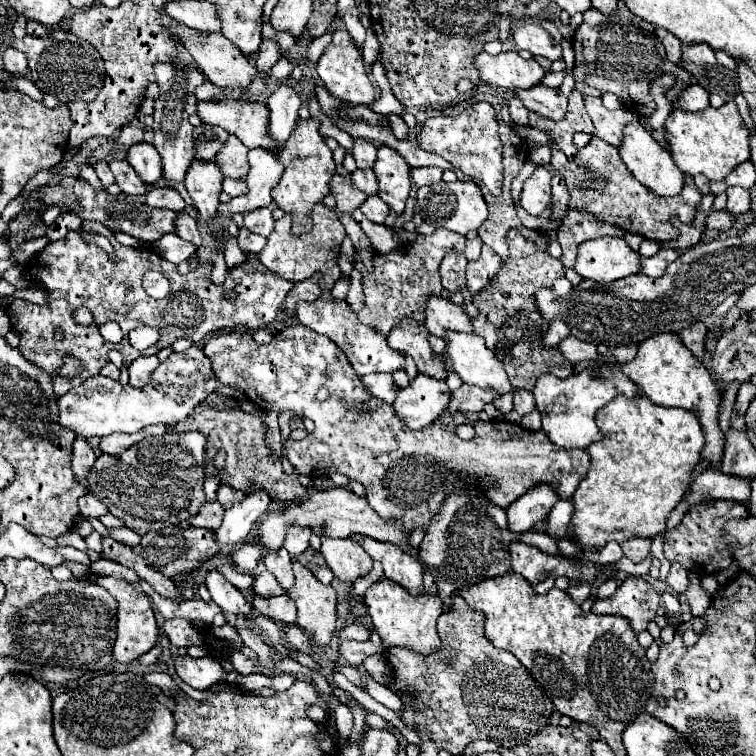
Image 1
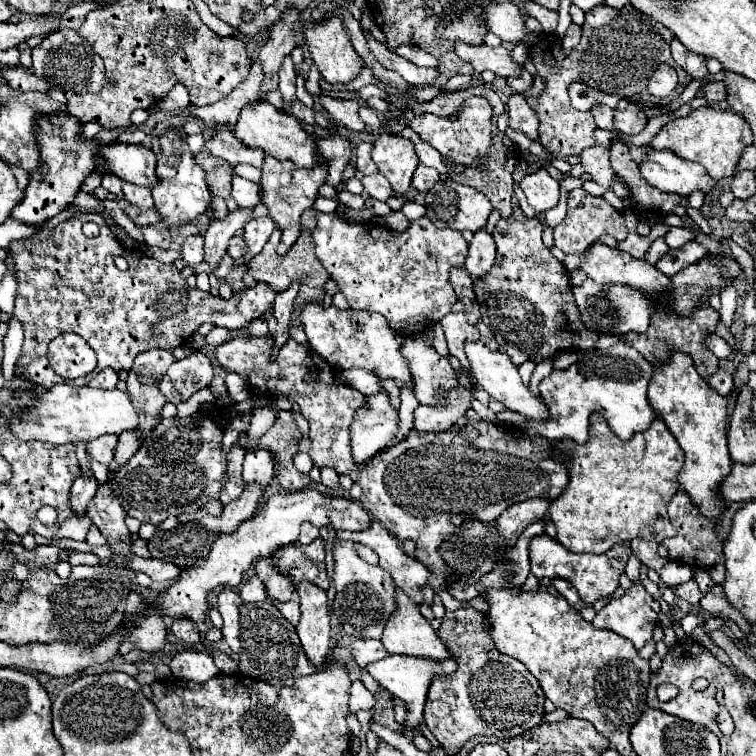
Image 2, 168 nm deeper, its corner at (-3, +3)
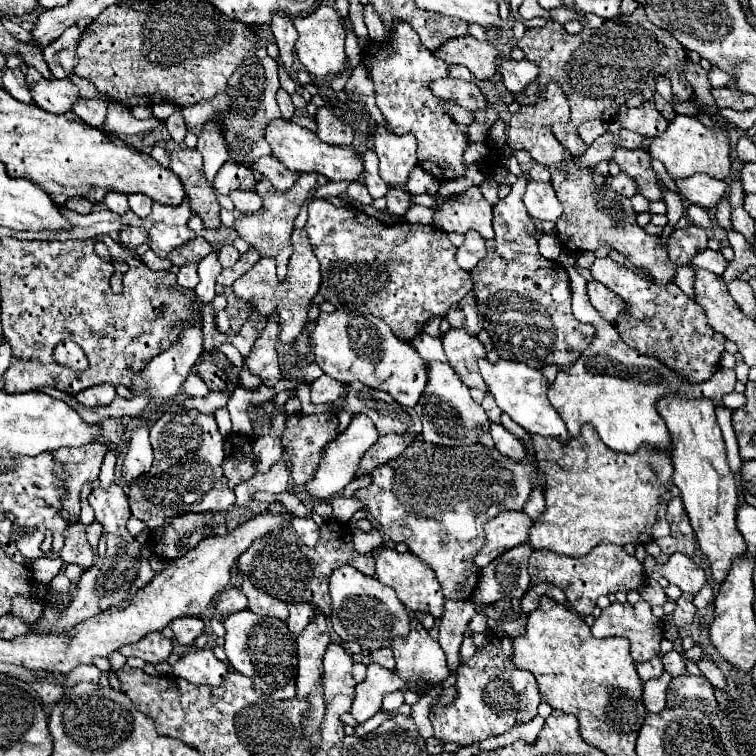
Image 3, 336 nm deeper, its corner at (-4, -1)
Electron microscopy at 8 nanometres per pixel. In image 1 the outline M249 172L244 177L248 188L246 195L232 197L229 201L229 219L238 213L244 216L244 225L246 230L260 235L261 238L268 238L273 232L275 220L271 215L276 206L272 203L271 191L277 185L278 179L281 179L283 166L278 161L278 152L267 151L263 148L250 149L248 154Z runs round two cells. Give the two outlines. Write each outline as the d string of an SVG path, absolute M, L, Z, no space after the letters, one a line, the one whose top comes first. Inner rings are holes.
M263 148L250 149L248 162L249 172L244 177L248 192L246 195L232 197L229 201L229 219L238 213L244 216L269 207L272 202L271 191L284 170L278 161L278 152Z
M271 202L267 208L245 214L244 225L246 230L251 231L253 234L260 235L261 238L268 238L274 229L275 220L271 215L274 209L276 209L276 206Z

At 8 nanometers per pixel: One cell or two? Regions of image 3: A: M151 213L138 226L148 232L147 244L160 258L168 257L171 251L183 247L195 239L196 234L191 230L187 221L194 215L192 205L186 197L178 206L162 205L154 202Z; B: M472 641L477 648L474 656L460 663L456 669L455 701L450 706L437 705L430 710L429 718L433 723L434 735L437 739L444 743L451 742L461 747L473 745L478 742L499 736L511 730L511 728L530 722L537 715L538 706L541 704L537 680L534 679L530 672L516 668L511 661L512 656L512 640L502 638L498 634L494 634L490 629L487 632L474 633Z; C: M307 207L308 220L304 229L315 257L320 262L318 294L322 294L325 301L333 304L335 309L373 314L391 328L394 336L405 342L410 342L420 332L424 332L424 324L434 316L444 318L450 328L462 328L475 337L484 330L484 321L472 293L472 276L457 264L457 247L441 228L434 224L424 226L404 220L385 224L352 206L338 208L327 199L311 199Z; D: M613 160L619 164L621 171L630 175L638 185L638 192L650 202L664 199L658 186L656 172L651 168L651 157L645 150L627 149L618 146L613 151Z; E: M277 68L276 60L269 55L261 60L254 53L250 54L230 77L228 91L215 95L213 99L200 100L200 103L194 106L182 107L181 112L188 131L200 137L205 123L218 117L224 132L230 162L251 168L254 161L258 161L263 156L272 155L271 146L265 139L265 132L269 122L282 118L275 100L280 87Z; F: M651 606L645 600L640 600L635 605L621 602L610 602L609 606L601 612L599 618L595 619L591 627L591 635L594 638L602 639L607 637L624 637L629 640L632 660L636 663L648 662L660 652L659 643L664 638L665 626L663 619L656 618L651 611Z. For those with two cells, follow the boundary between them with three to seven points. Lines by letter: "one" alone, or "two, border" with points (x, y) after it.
A: one
B: one
C: two, border (471, 291), (454, 304), (444, 314), (444, 317)
D: one
E: one
F: one

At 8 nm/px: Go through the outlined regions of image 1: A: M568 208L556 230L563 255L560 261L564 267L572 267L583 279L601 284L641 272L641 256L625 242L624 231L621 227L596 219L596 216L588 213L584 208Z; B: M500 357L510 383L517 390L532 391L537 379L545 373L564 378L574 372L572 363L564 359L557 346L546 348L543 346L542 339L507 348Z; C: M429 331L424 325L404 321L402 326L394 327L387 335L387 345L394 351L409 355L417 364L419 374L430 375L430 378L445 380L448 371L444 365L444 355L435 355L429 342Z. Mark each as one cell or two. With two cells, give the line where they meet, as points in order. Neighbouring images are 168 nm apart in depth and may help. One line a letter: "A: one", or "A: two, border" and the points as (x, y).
A: two, border (623, 236), (603, 235), (587, 238), (577, 248), (576, 257), (572, 264), (573, 267)
B: one
C: one

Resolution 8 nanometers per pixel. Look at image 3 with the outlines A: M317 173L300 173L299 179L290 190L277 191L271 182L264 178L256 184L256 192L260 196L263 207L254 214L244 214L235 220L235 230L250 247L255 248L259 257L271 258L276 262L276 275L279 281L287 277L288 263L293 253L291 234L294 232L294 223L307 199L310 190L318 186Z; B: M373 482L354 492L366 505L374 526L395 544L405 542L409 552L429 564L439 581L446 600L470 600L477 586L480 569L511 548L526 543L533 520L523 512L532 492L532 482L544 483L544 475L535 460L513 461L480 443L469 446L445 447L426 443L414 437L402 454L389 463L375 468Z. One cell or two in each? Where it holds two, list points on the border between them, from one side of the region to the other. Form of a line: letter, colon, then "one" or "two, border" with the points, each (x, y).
A: one
B: two, border (521, 511), (503, 510), (483, 525), (484, 541), (472, 558), (480, 568)

